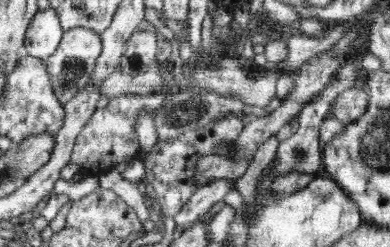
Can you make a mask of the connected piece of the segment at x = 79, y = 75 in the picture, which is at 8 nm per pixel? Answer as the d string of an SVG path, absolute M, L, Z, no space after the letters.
M76 27L63 33L62 41L57 50L45 61L50 74L55 96L60 103L65 104L82 88L83 82L95 70L97 57L102 49L102 38L94 31Z

